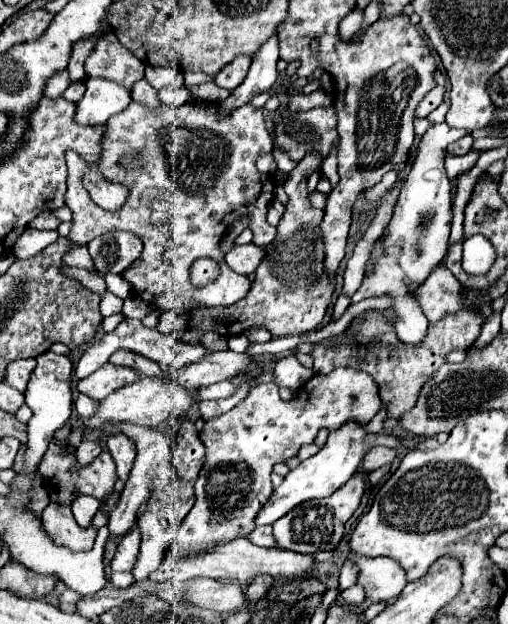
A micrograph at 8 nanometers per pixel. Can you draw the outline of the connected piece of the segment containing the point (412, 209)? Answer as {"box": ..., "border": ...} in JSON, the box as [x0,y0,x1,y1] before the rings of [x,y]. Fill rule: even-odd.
{"box":[352,123,470,345],"border":[[[430,123],[428,131],[418,141],[410,173],[406,175],[400,187],[394,217],[388,225],[388,235],[380,239],[384,245],[384,255],[376,261],[374,271],[368,277],[364,277],[362,287],[352,295],[352,303],[358,303],[366,297],[392,295],[394,297],[392,307],[396,309],[398,315],[394,329],[398,339],[408,345],[424,343],[424,335],[428,331],[428,321],[422,315],[418,303],[408,295],[408,291],[424,283],[430,271],[446,255],[450,237],[450,181],[446,177],[444,159],[446,159],[446,147],[465,135],[470,135],[465,129],[452,129],[444,123]]]}

